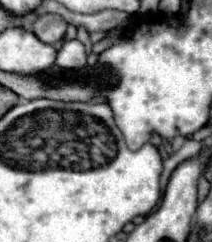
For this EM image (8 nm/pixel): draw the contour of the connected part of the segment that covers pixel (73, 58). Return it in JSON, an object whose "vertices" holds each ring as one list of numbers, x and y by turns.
{"vertices":[[66,40,58,52,56,66,64,70,82,70,86,66,86,52,78,40]]}

